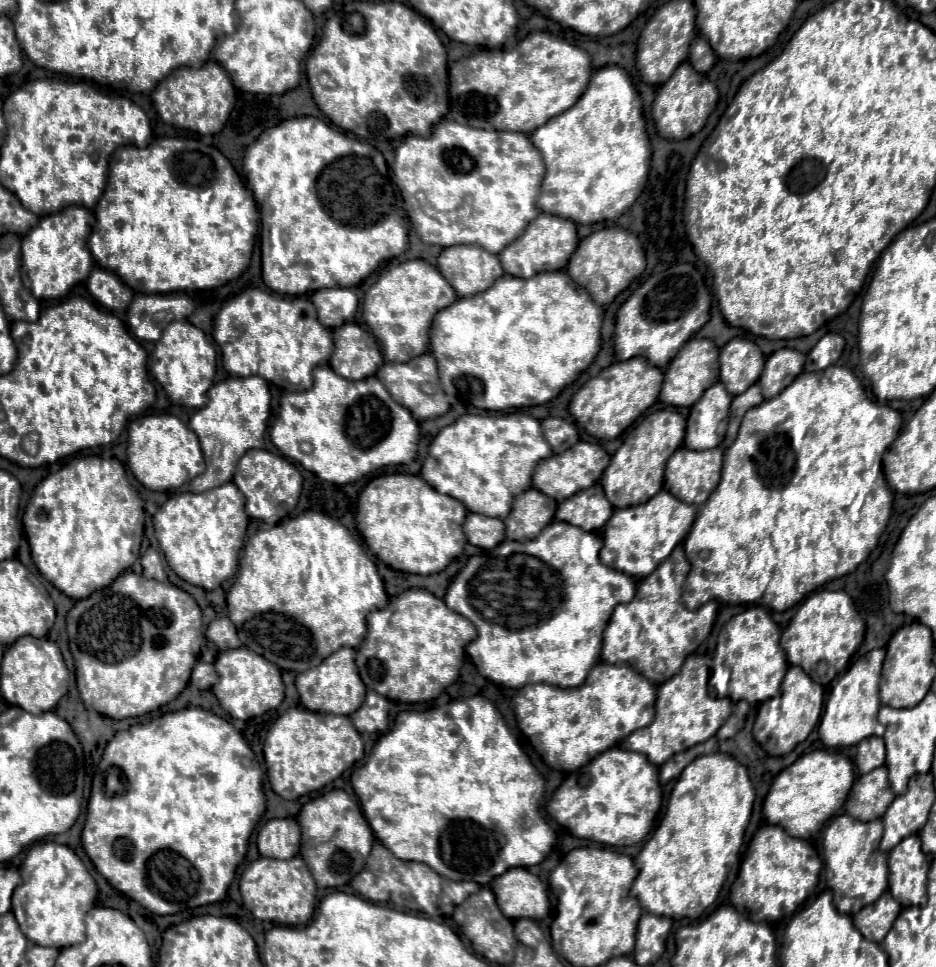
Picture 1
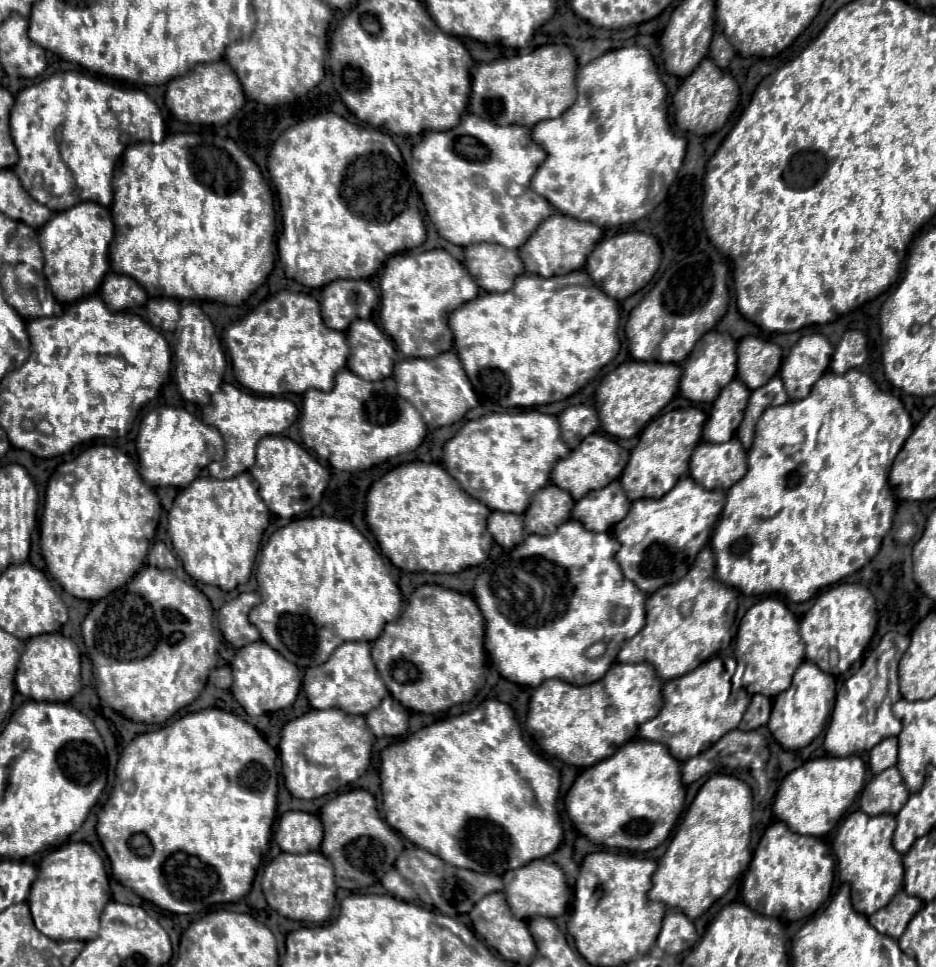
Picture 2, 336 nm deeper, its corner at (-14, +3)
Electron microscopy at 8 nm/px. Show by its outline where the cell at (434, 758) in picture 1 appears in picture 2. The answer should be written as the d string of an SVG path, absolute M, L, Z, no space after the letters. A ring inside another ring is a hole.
M486 701L482 703L476 711L472 713L462 713L458 717L446 717L440 719L428 727L422 727L420 731L416 731L412 737L408 737L406 741L398 741L398 745L390 745L388 749L382 751L382 767L380 767L380 779L382 779L382 795L384 795L384 813L386 813L386 821L400 831L406 839L410 839L412 843L416 843L418 847L438 855L440 859L444 859L448 865L454 867L466 867L478 873L496 873L496 875L504 875L510 869L518 869L522 865L526 865L526 861L538 859L538 857L546 857L550 853L556 851L556 847L562 841L562 825L556 813L556 797L560 791L560 773L556 771L554 765L550 765L546 759L542 759L540 755L536 755L522 739L522 731L520 725L514 717L514 711L500 701Z

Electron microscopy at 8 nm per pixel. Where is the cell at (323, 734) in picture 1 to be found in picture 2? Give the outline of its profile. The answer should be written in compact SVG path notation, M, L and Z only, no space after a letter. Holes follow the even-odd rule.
M314 709L288 721L280 737L280 759L286 789L298 799L316 799L338 791L364 775L370 765L374 741L376 737L370 733L364 717L348 715L342 709Z

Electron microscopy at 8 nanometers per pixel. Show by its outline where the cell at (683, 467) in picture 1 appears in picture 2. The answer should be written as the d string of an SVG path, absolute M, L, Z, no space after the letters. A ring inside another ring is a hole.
M732 437L726 443L700 443L690 459L690 475L706 489L728 491L746 475L746 451Z

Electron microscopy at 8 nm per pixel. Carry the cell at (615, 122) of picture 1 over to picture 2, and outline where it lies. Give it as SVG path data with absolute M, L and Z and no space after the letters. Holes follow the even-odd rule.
M632 45L612 49L576 75L578 97L576 103L556 119L540 121L532 127L532 139L544 149L546 159L532 177L532 189L546 197L560 213L578 217L580 221L594 221L600 227L618 227L646 217L658 207L666 195L650 195L652 177L662 177L664 189L672 185L686 155L686 139L676 137L666 117L666 85L656 73L654 59L648 49Z

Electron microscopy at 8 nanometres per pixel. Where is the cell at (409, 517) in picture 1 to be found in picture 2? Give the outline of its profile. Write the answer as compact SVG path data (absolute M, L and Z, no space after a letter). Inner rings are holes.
M412 461L386 473L382 479L372 483L366 497L366 523L370 525L382 553L398 569L410 573L458 573L466 567L484 563L494 543L486 529L488 515L490 509L458 489L456 481L448 475L444 467L424 461Z

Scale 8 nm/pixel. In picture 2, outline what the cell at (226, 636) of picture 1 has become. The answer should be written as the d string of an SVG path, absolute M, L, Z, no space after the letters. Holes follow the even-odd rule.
M240 593L236 599L228 601L218 611L220 631L222 631L224 639L230 641L236 649L260 639L258 629L248 621L250 609L256 607L260 601L262 599L258 593Z

